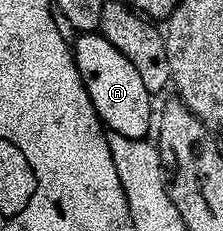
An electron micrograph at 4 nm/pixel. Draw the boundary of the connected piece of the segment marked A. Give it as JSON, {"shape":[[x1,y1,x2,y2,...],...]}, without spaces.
{"shape":[[98,31,79,34,73,40,73,55,77,74,95,116,108,133,116,132,123,142,139,142,153,128,152,97,137,78,132,66]]}

